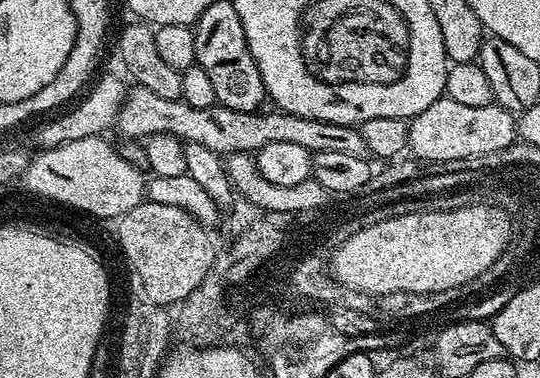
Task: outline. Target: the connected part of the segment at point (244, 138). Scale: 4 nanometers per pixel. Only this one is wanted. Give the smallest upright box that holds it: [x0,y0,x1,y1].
[117,85,372,160]

